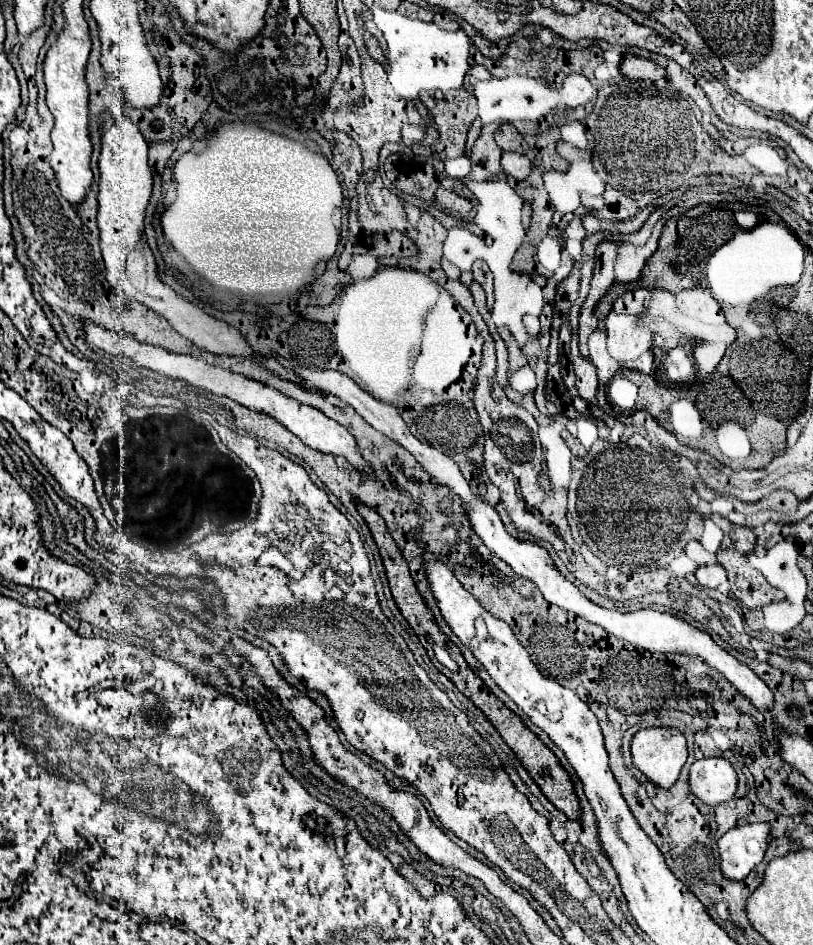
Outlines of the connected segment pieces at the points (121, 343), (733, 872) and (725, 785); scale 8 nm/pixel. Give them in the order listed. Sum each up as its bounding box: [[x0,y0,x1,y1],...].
[[84,322,370,472],[718,822,772,880],[690,758,738,806]]

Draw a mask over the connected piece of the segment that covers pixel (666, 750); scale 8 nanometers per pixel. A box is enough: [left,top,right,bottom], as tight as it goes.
[632,728,688,788]

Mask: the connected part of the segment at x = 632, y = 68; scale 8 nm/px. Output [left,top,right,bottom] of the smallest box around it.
[622,54,666,80]

